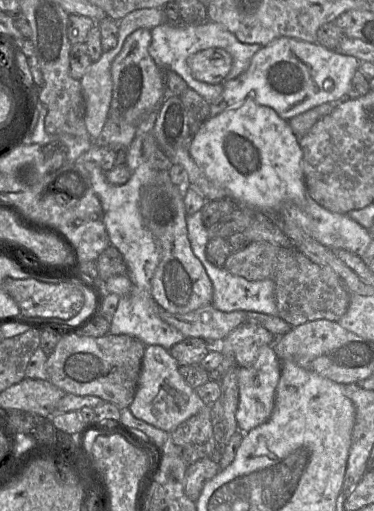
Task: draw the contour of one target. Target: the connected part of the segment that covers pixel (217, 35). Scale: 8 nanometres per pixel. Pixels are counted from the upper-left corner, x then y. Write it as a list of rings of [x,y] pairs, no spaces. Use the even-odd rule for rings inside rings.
[[[207,20],[199,24],[170,23],[163,22],[154,27],[151,31],[151,43],[149,45],[149,54],[162,71],[174,71],[186,82],[189,88],[196,91],[210,104],[221,95],[223,84],[207,84],[196,80],[188,67],[187,60],[189,56],[208,48],[223,48],[233,58],[231,71],[225,80],[230,81],[244,73],[250,66],[251,59],[256,52],[263,46],[260,44],[247,44],[237,39],[237,37],[227,30],[221,24]]]

